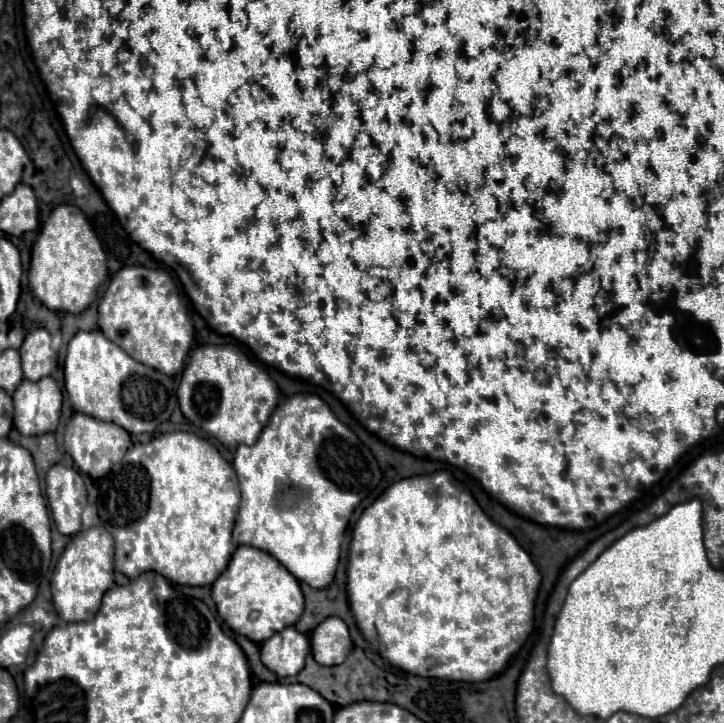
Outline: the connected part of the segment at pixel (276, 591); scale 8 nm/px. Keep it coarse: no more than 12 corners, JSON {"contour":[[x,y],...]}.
{"contour":[[236,548],[212,586],[222,620],[264,642],[304,612],[274,556]]}

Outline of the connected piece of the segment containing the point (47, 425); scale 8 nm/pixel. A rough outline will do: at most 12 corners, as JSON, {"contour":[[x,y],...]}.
{"contour":[[54,378],[22,380],[14,392],[20,434],[54,432],[62,392]]}

